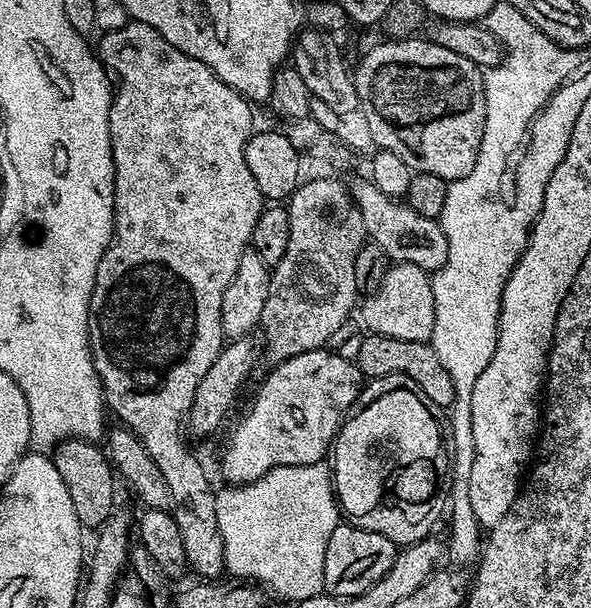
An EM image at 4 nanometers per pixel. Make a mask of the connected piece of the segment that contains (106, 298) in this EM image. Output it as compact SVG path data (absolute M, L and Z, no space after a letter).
M133 21L125 23L120 29L105 32L101 36L98 47L96 43L96 54L102 61L102 66L116 80L116 90L114 100L110 106L110 144L112 145L112 157L114 158L114 230L110 244L106 246L106 251L100 257L100 265L96 269L96 281L92 289L92 297L90 298L90 308L88 309L88 333L90 334L90 356L94 362L94 368L98 374L98 379L102 383L102 393L104 402L112 412L119 424L125 425L129 430L137 435L138 440L144 445L144 449L152 457L152 461L156 461L156 465L160 469L160 473L164 475L164 485L168 485L168 493L170 494L170 506L168 508L170 515L176 521L176 525L180 529L180 541L184 545L184 557L191 572L202 575L203 580L214 581L219 578L218 574L226 571L226 558L224 557L224 537L220 537L220 525L216 521L216 491L210 488L210 479L206 476L206 471L202 468L202 463L196 456L190 452L190 447L186 444L187 436L184 434L184 424L186 422L186 414L190 411L192 405L192 397L196 397L196 385L200 385L200 377L204 377L204 373L208 373L208 369L212 365L212 361L216 361L216 357L222 351L224 346L224 336L222 333L222 322L220 321L220 305L222 304L222 294L224 289L232 281L232 277L236 277L236 265L240 265L240 257L250 247L250 238L252 237L252 229L256 229L256 221L260 217L264 206L264 200L260 189L256 185L256 181L252 177L252 172L248 170L248 161L246 160L246 143L250 140L254 127L254 115L250 100L246 99L236 89L232 89L228 85L224 85L224 81L220 81L220 77L216 77L216 73L208 65L204 65L204 61L200 61L196 57L192 57L188 53L184 53L176 45L172 45L168 41L164 41L164 37L160 37L160 33L156 33L156 29L152 29L143 23L135 23Z

